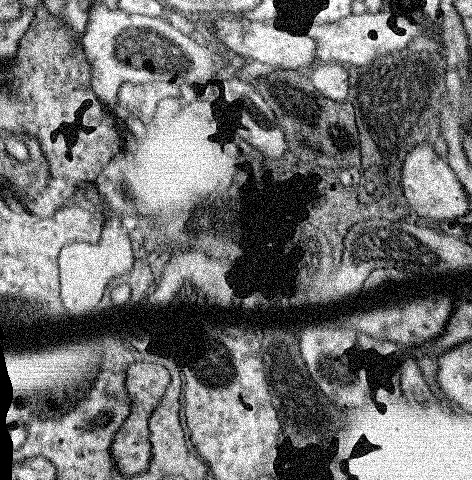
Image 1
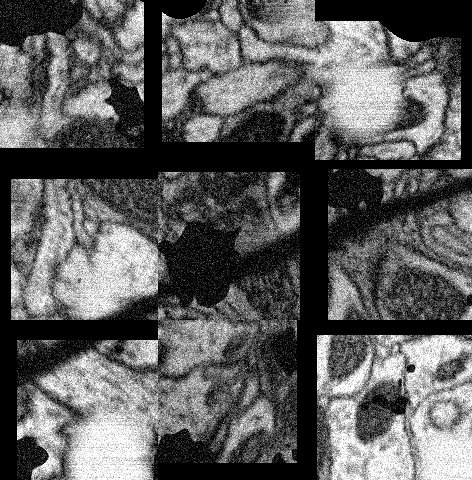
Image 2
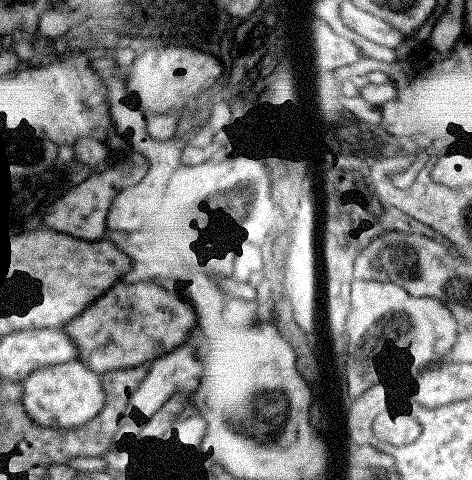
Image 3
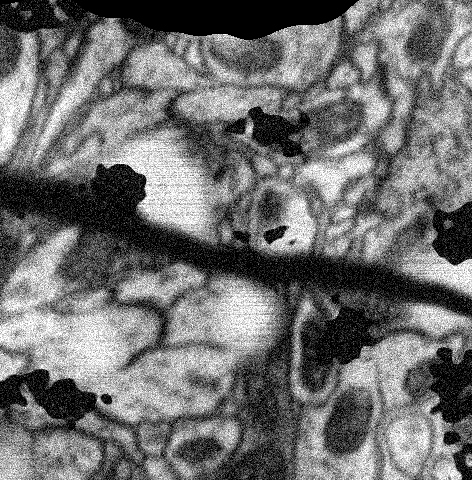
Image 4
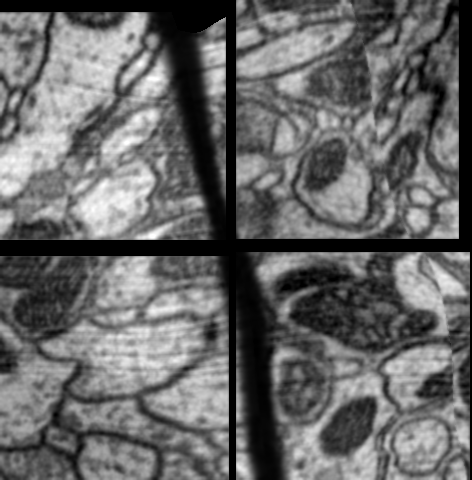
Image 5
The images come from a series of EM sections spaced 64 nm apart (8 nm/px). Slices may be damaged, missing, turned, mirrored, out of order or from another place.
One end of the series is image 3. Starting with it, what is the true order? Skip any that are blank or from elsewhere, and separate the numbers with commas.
3, 2, 1, 4, 5

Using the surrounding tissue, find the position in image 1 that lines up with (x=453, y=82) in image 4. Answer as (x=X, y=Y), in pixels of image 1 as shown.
(x=24, y=33)

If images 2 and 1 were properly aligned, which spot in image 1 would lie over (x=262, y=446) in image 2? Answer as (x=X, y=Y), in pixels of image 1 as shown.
(x=321, y=376)

